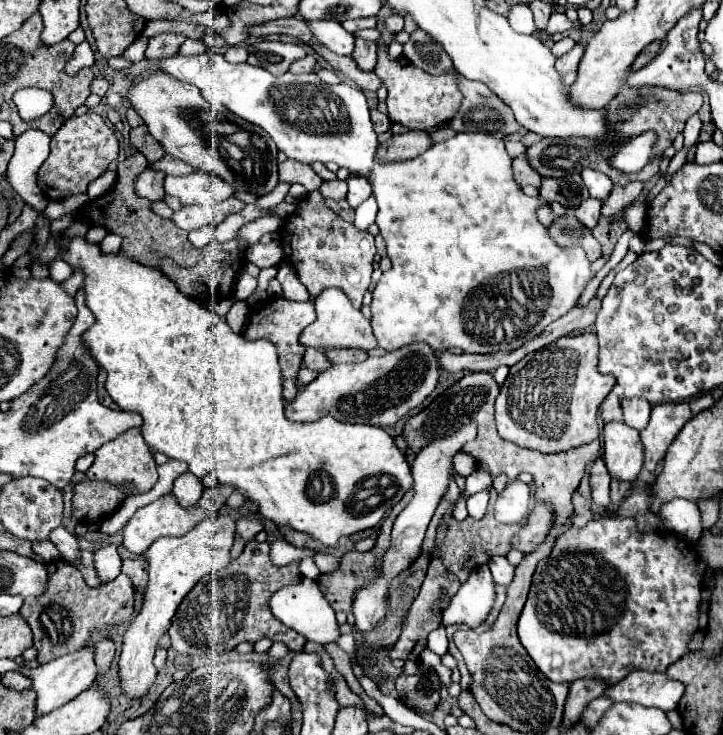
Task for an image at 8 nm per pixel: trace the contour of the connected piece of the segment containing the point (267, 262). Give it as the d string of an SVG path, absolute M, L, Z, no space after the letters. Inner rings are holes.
M272 240L270 244L254 244L246 250L246 260L256 264L258 268L268 268L268 266L278 266L284 260L282 248L278 240Z

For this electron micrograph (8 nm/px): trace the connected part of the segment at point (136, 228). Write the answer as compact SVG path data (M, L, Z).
M136 152L134 156L120 162L118 164L118 180L116 180L114 188L110 192L106 192L104 196L86 202L86 206L82 208L82 218L90 226L104 228L108 234L118 234L122 238L120 254L124 254L126 258L130 258L138 264L152 266L152 268L160 270L160 264L156 260L160 256L160 258L174 260L178 266L194 266L198 262L200 250L196 250L190 244L188 232L178 232L182 228L178 228L172 220L158 216L152 210L152 202L146 198L140 198L134 192L134 182L146 168L148 168L148 160L140 152Z

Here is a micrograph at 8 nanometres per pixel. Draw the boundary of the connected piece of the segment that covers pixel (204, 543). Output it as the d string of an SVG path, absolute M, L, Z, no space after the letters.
M232 516L204 518L184 536L156 540L150 552L144 554L150 562L148 592L144 596L142 610L134 616L134 620L130 622L124 634L122 654L118 660L120 686L126 698L142 698L150 692L156 680L156 666L152 664L152 660L154 660L154 652L158 648L160 636L168 632L176 610L182 604L182 600L188 596L190 588L194 588L196 582L204 578L206 574L222 570L226 568L226 564L230 564L230 548L234 544L234 530L236 530L236 520Z

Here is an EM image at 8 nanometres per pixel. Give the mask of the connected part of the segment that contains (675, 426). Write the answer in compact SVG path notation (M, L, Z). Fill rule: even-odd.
M686 402L658 404L652 408L650 424L640 432L640 442L644 446L644 468L648 472L658 468L658 462L666 456L668 446L690 418L692 414Z

